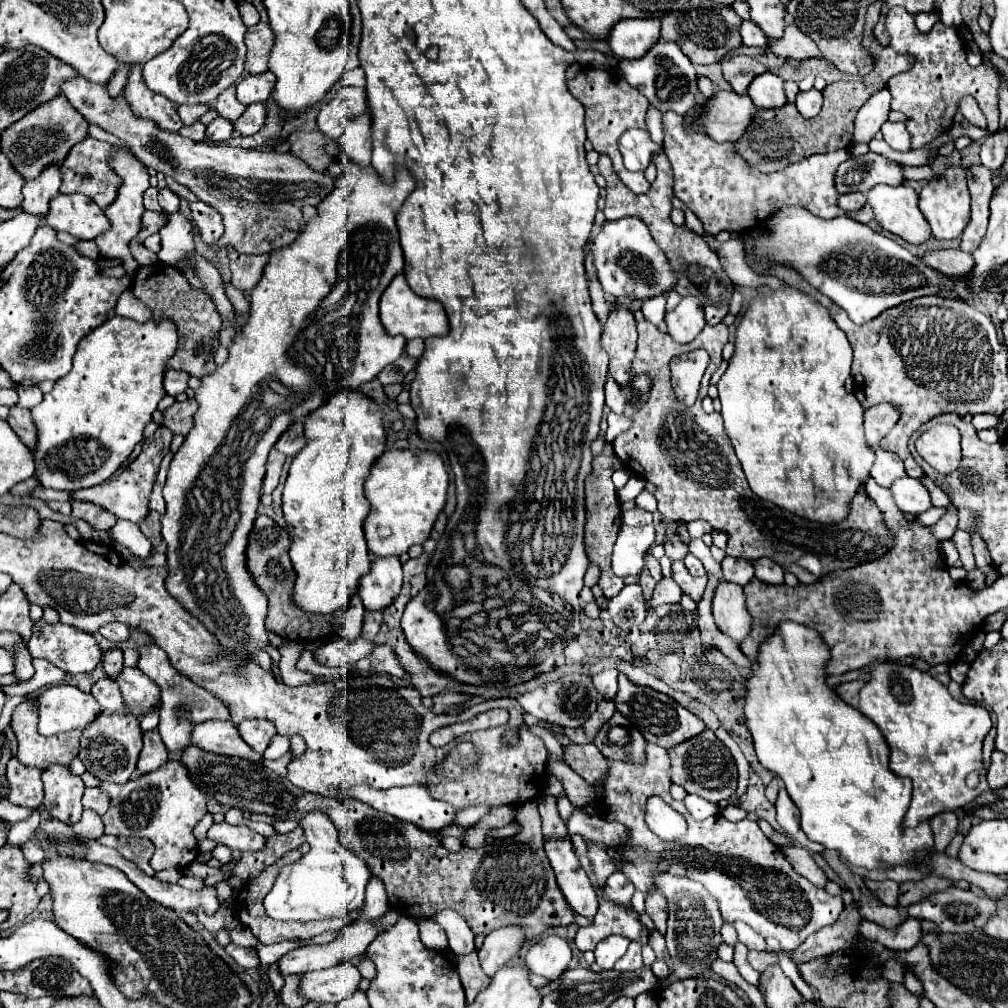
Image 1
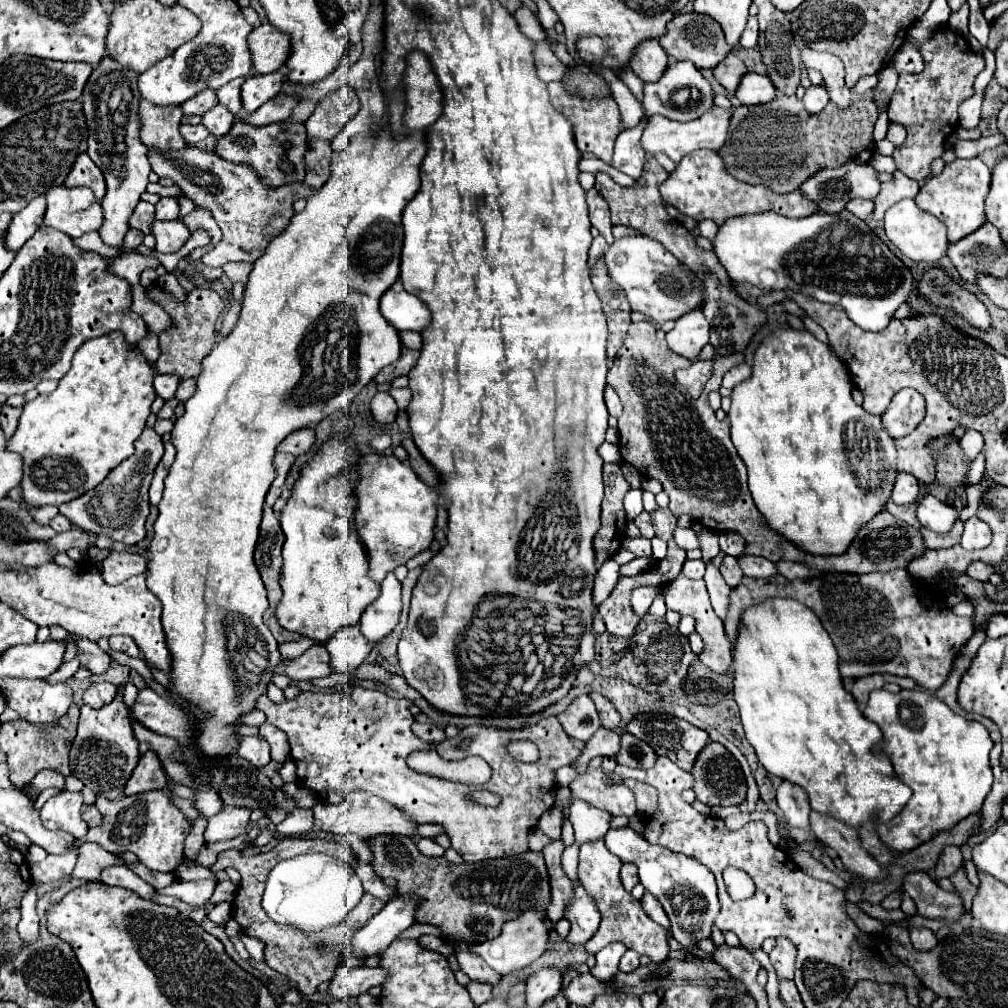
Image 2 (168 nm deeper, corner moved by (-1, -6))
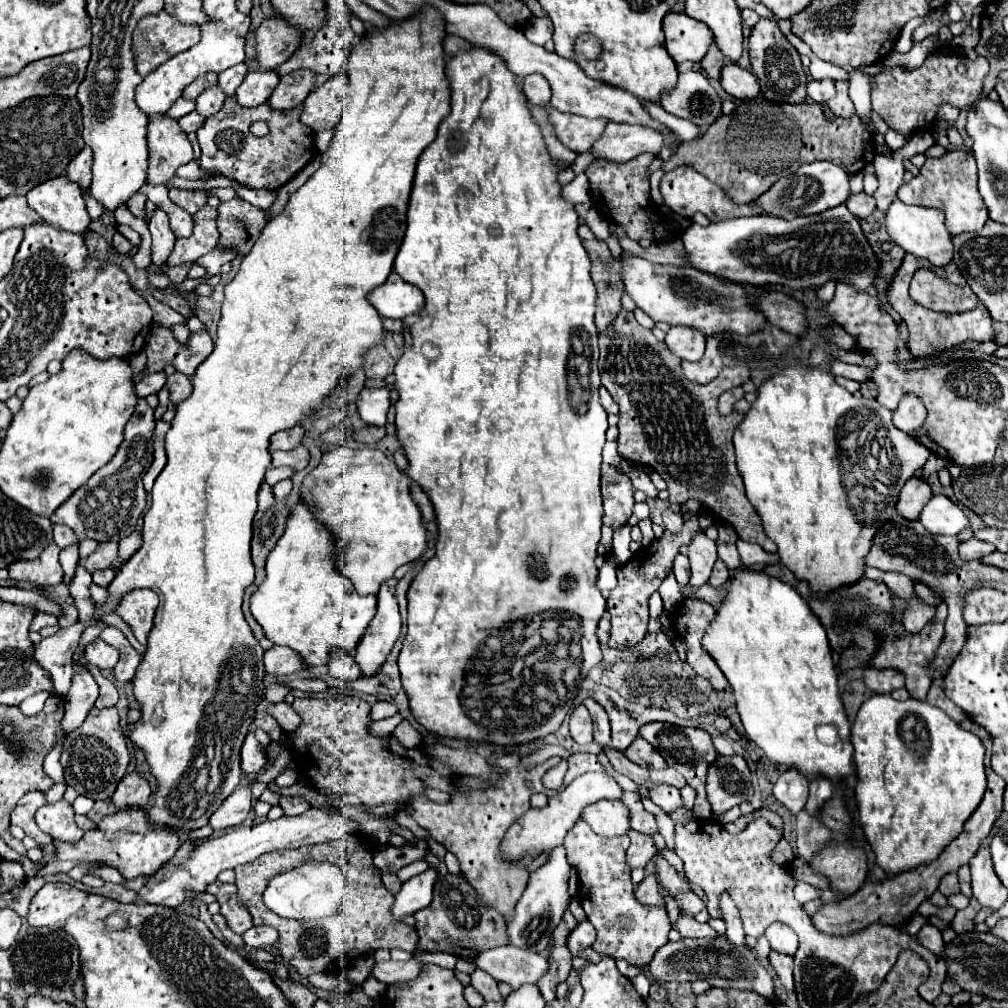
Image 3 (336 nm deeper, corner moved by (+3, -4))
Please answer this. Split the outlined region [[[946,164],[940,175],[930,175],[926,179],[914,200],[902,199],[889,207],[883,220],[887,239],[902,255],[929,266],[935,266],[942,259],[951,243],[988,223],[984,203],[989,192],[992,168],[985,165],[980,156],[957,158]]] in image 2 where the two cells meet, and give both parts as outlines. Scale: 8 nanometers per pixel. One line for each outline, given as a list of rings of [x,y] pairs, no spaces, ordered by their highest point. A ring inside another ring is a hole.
[[[980,156],[969,159],[957,158],[952,163],[946,164],[940,175],[936,177],[930,175],[926,179],[914,201],[919,209],[945,223],[951,244],[974,233],[984,223],[988,223],[984,203],[989,192],[992,168],[985,165]]]
[[[906,198],[894,203],[885,212],[883,222],[887,239],[908,259],[935,266],[936,262],[942,259],[948,251],[950,243],[945,223],[934,217],[934,215],[926,213],[923,209],[919,209],[912,199]]]

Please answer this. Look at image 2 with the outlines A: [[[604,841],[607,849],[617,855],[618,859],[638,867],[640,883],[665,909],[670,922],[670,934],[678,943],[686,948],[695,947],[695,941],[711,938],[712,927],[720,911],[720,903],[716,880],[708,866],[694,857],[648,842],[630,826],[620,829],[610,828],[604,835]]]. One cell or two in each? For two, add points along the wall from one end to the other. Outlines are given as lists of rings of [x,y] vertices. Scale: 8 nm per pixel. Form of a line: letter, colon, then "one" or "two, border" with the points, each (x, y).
A: one

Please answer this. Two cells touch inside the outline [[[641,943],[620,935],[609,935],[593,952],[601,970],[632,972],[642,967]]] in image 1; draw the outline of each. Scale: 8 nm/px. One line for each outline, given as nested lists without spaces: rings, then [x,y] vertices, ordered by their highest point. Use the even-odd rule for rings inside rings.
[[[609,935],[606,939],[600,941],[593,952],[601,970],[613,969],[616,961],[619,961],[625,955],[626,950],[631,943],[630,939],[620,935]]]
[[[631,941],[624,956],[619,961],[616,961],[613,970],[617,972],[632,972],[642,967],[641,943]]]

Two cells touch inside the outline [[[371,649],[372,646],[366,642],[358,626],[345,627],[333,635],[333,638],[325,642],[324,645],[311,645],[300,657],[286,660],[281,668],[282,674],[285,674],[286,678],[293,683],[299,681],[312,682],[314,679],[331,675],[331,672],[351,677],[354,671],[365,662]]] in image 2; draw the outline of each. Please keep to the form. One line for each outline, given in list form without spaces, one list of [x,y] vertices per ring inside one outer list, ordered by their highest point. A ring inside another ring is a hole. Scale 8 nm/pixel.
[[[358,626],[345,627],[325,642],[330,656],[330,671],[351,677],[369,656],[372,646],[363,637]]]
[[[322,644],[311,645],[300,657],[286,660],[282,674],[290,682],[310,681],[331,675],[330,656]]]

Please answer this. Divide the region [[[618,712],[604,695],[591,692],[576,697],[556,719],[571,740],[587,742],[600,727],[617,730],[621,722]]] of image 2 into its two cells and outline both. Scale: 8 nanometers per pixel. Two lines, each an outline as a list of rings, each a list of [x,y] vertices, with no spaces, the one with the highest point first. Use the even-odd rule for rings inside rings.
[[[591,692],[588,693],[588,697],[591,698],[595,708],[597,708],[602,727],[608,731],[617,730],[621,722],[619,710],[604,695]]]
[[[588,694],[576,697],[565,711],[558,713],[556,719],[560,721],[565,734],[578,742],[589,741],[602,727],[597,708]]]

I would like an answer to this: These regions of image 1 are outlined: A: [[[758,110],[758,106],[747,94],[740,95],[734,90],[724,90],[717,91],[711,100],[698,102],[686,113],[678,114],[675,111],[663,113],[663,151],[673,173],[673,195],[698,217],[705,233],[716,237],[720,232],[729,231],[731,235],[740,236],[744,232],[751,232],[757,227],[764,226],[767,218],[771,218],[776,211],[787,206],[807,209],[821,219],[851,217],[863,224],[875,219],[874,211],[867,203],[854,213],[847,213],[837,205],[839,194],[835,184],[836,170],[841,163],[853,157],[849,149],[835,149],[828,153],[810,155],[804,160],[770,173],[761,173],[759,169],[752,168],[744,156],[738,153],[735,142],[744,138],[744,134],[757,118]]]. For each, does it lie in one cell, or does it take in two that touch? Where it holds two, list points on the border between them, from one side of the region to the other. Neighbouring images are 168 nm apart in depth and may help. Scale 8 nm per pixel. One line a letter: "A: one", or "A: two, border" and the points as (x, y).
A: two, border (703, 103), (699, 121), (704, 131), (715, 140), (734, 142)

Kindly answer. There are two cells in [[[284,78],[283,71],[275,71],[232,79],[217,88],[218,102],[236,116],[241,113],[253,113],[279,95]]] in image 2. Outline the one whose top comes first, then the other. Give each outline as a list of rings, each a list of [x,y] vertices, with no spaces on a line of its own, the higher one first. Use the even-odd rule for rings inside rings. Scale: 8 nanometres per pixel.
[[[283,71],[247,76],[241,87],[243,113],[253,113],[261,105],[279,95],[284,78]]]
[[[238,77],[225,83],[225,85],[218,87],[216,95],[218,102],[229,109],[233,115],[241,115],[243,113],[243,105],[241,102],[241,87],[245,82],[246,77]]]

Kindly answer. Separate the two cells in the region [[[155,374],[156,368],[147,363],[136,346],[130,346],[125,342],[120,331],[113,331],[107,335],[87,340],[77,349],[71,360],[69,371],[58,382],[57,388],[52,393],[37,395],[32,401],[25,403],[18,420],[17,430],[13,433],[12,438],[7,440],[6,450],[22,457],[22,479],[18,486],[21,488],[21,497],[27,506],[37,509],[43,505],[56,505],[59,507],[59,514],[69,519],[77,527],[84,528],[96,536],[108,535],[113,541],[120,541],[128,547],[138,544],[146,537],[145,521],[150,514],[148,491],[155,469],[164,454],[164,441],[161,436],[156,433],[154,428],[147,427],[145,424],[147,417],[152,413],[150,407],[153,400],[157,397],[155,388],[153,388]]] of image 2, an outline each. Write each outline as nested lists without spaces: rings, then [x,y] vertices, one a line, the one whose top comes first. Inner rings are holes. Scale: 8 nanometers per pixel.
[[[120,331],[87,340],[71,360],[71,367],[49,394],[40,394],[27,401],[18,427],[7,440],[6,450],[22,457],[22,479],[18,486],[29,507],[43,507],[72,501],[102,483],[110,471],[133,455],[135,440],[146,427],[150,407],[157,397],[153,381],[156,368],[147,363],[136,346],[130,346]]]
[[[144,427],[141,436],[135,440],[133,455],[113,468],[97,487],[77,499],[62,503],[59,514],[96,536],[108,535],[113,541],[120,541],[128,547],[138,544],[146,537],[145,521],[150,514],[148,491],[163,454],[161,436],[154,428]]]

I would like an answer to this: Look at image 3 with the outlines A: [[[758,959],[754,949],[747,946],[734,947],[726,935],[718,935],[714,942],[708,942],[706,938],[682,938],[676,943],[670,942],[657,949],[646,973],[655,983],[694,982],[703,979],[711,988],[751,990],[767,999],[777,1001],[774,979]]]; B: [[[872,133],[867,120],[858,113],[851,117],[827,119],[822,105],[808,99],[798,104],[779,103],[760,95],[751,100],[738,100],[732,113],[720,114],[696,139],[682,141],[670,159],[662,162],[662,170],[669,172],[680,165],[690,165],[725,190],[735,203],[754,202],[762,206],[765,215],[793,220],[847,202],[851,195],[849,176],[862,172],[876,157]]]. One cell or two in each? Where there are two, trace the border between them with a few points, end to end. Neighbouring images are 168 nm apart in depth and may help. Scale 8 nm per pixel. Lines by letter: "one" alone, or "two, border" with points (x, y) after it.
A: one
B: two, border (850, 174), (828, 160), (814, 160), (801, 164), (787, 176), (781, 177), (755, 202)

